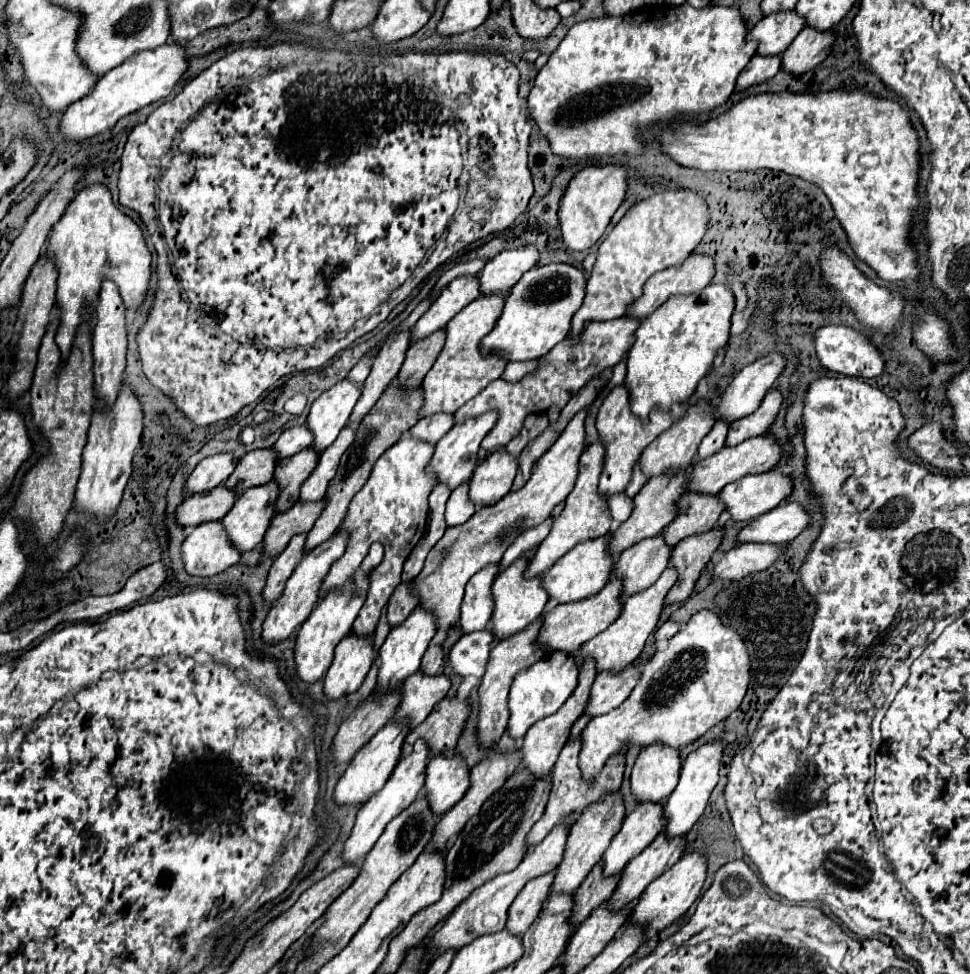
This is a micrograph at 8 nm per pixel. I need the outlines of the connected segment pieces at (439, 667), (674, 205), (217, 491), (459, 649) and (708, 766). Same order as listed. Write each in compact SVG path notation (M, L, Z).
M432 642L432 644L428 646L424 658L422 658L422 666L420 666L420 668L422 668L426 674L442 674L442 672L444 672L444 666L446 666L446 662L444 662L442 642L440 642L440 644L438 644L438 642Z
M686 188L660 192L634 204L598 248L598 258L586 286L586 298L572 318L568 340L572 340L572 344L580 342L580 334L588 322L626 316L628 306L642 296L642 288L652 274L680 264L690 256L706 234L708 218L704 198Z
M216 486L208 492L192 494L178 506L178 522L182 526L198 526L210 520L222 520L236 502L236 492L226 486Z
M492 626L478 630L478 632L470 632L464 634L450 650L448 662L454 668L456 674L460 676L484 676L488 658L490 658L490 650L492 650L492 642L494 642L494 634L492 634Z
M716 738L716 740L710 740L706 744L700 744L696 750L692 750L688 754L686 762L682 764L680 782L678 782L676 790L670 794L670 798L664 804L664 814L668 818L668 824L664 828L666 834L670 834L670 836L684 836L686 832L690 832L694 822L702 816L702 812L706 808L706 802L710 798L710 792L718 784L718 772L720 772L720 760L722 760L724 746L726 746L724 740Z

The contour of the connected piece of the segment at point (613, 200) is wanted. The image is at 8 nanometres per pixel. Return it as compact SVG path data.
M586 164L580 172L576 172L566 186L558 208L564 244L572 250L588 250L604 234L614 212L624 202L626 188L628 174L626 168L618 164Z

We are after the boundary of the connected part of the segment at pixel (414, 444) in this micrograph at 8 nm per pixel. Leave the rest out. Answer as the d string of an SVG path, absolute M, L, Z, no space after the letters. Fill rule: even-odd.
M404 434L392 448L388 448L378 462L374 464L372 476L364 484L364 488L354 496L348 508L348 516L342 522L342 530L350 532L348 550L344 552L344 558L332 566L328 572L328 578L324 578L324 586L320 590L320 598L324 598L332 588L344 586L352 582L352 574L360 568L364 556L368 554L368 548L372 542L382 542L384 546L384 560L382 564L372 570L370 574L370 590L368 598L354 622L356 634L372 634L382 608L386 606L388 598L392 596L392 590L400 584L400 574L404 560L412 552L412 548L420 542L420 538L426 532L428 526L428 496L432 488L436 486L436 474L426 472L430 460L434 454L434 444L416 440L410 434Z

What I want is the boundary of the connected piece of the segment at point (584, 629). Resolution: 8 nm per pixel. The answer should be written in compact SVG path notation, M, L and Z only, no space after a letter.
M612 578L598 594L588 596L584 600L578 602L568 602L568 604L558 604L556 608L544 612L542 616L542 632L538 638L538 644L544 646L548 652L554 650L564 650L564 652L576 652L584 642L592 640L596 634L600 634L600 630L606 630L622 612L624 600L620 598L622 594L622 578Z

